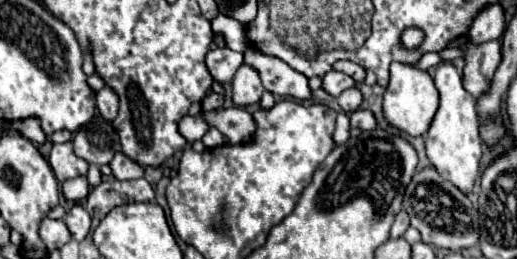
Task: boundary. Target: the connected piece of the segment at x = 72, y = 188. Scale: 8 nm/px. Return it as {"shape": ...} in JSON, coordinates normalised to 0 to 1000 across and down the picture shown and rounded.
{"shape":[[[151,680],[151,687],[143,687],[143,695],[128,695],[128,703],[120,710],[120,749],[124,749],[124,764],[128,764],[128,772],[139,772],[139,780],[162,772],[162,764],[170,757],[170,741],[174,741],[174,710],[170,710],[170,695],[166,695],[162,680]]]}

